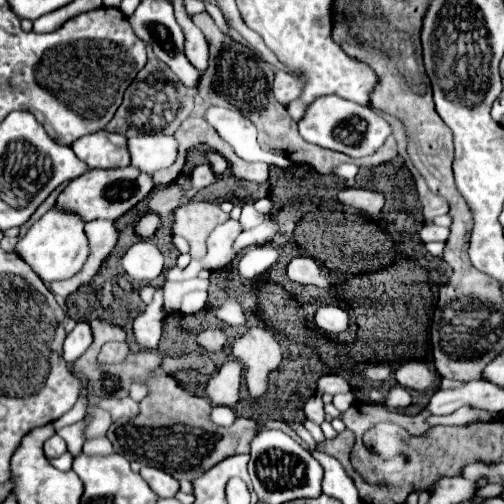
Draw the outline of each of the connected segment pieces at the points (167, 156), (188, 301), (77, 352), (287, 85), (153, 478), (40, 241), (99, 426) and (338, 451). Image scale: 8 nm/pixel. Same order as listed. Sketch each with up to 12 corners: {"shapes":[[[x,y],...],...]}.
{"shapes":[[[168,134],[128,140],[132,164],[156,172],[174,164],[178,142]],[[188,292],[182,314],[196,314],[206,304],[206,292]],[[78,322],[66,336],[64,360],[78,360],[92,344],[92,328]],[[276,70],[274,94],[282,104],[300,98],[304,82]],[[142,466],[140,474],[160,498],[180,488],[166,472]],[[52,206],[16,252],[44,282],[90,256],[84,220]],[[87,407],[86,440],[106,435],[112,422],[108,412]],[[348,430],[320,442],[318,452],[334,456],[348,472],[348,446],[354,442]]]}

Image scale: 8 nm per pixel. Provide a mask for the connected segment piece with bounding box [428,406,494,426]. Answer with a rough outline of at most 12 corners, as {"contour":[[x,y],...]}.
{"contour":[[469,406],[451,415],[430,416],[435,425],[464,425],[472,420],[488,422],[493,414]]}

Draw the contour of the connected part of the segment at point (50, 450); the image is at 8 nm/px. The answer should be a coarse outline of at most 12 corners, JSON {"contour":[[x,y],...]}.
{"contour":[[54,434],[44,442],[44,454],[58,458],[66,452],[66,442]]}

